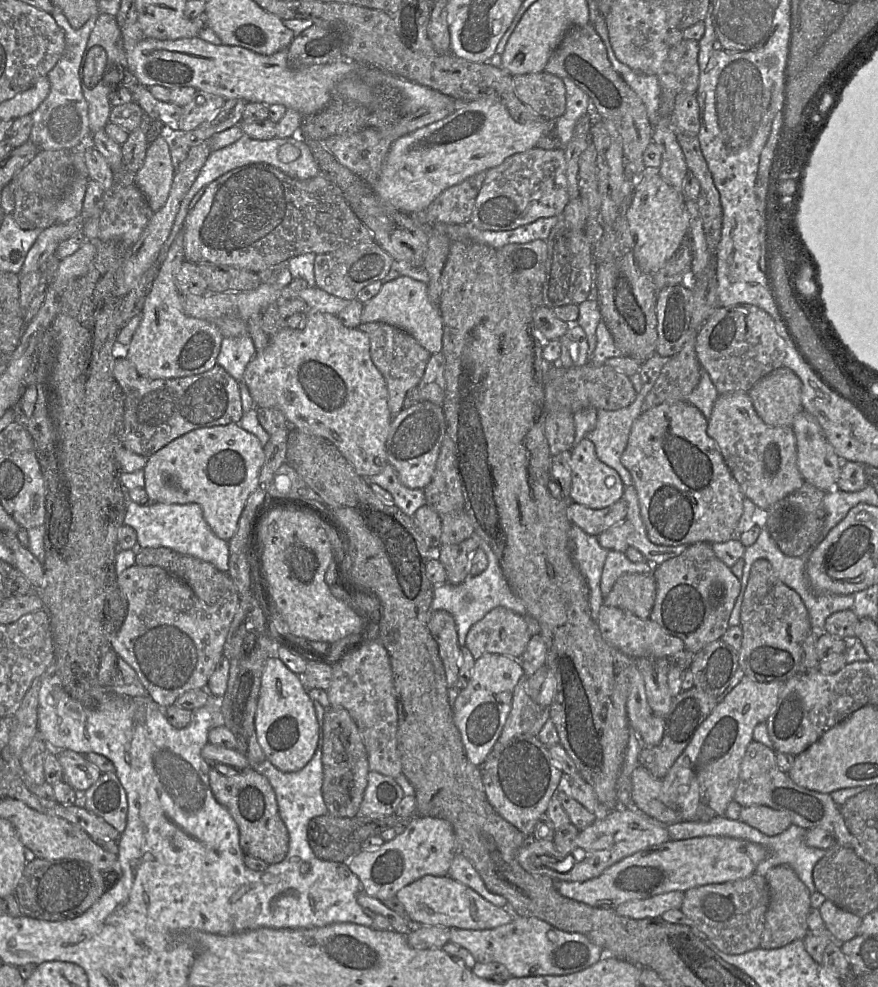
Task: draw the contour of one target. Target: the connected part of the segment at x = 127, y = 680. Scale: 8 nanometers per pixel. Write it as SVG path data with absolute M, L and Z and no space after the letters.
M111 647L101 658L98 681L115 694L129 697L148 695L136 672Z

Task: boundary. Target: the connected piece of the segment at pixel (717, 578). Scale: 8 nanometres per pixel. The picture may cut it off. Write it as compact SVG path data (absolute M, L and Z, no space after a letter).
M709 543L689 545L683 553L655 566L652 572L656 580L656 598L650 620L668 634L680 638L685 649L696 654L709 643L720 640L729 628L729 618L740 593L741 582L713 552Z

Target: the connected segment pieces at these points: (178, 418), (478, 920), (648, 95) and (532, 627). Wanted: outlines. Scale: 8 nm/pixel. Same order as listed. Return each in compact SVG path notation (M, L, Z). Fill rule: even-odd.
M118 355L113 364L113 375L124 394L123 446L129 451L150 457L174 439L199 428L239 424L243 416L239 382L221 366L201 374L171 379L148 379L138 373L135 366L125 357Z
M425 875L401 888L395 898L403 904L410 921L416 926L486 930L508 924L514 919L509 909L493 905L449 875Z
M606 46L606 49L613 69L644 103L652 127L670 125L669 118L662 118L659 115L661 89L657 75L648 75L631 69L617 59L611 46Z
M482 540L479 548L486 554L488 561L486 569L481 574L476 576L468 574L465 580L458 585L452 585L446 582L441 586L434 586L433 599L431 602L432 611L445 610L453 616L460 647L466 646L465 639L469 629L476 622L481 620L490 610L498 606L505 607L523 616L532 636L535 634L540 634L539 623L532 616L528 615L523 602L510 589L502 573L498 559L493 553L489 544Z

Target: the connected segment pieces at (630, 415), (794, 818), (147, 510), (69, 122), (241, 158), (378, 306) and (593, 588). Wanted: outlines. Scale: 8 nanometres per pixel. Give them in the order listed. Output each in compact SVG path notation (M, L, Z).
M636 395L632 404L616 411L596 410L596 425L586 435L593 442L598 459L613 468L625 487L633 485L630 472L621 463L634 421L642 413L645 395Z
M752 740L741 762L738 786L733 801L742 807L768 806L786 813L793 825L804 829L822 828L830 832L839 845L853 849L853 835L849 832L838 806L827 793L809 790L795 784L777 765L775 750Z
M128 502L124 525L132 527L137 534L134 549L118 551L115 556L116 573L135 565L136 549L166 547L178 553L193 556L212 564L219 571L227 573L229 569L229 543L217 537L203 518L201 507L196 503L165 504L149 503L140 505Z
M54 7L51 16L65 33L66 47L59 61L47 74L50 83L47 97L30 114L32 128L28 140L40 150L71 150L88 143L90 137L88 106L82 93L79 67L97 16L92 16L78 29L70 25L58 7Z
M243 134L236 142L226 147L223 147L221 149L218 149L216 151L212 151L210 155L208 156L208 158L206 159L203 167L201 168L199 174L194 180L192 186L189 188L187 193L184 195L183 199L181 200L179 211L173 223L171 232L157 256L156 265L159 266L164 261L167 255L167 252L170 246L172 245L175 237L183 228L183 223L187 213L189 212L189 205L191 203L191 200L202 187L207 186L212 181L216 180L217 178L229 172L230 170L233 170L235 168L245 166L248 164L260 163L260 161L267 161L272 163L275 166L283 166L285 163L279 159L278 151L280 147L285 144L290 144L285 138L275 137L270 140L257 140L257 139L253 139L249 137L248 135Z
M400 276L382 285L379 293L364 304L361 323L382 322L413 336L431 354L443 347L443 320L438 306L428 296L428 286L408 276Z
M574 524L569 536L572 558L588 584L591 616L597 622L599 610L604 602L601 576L609 550L599 544L596 536L587 534Z

